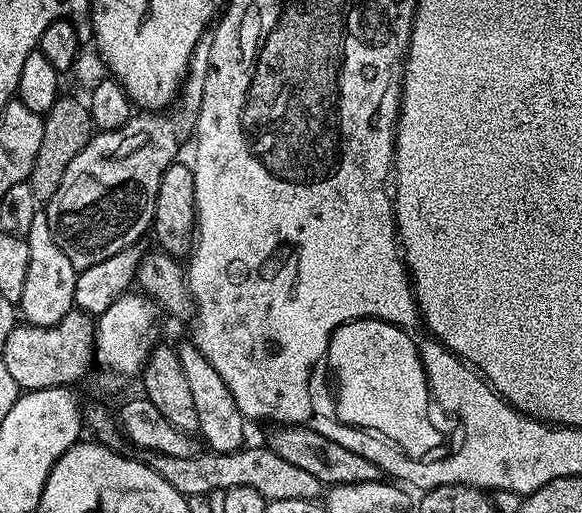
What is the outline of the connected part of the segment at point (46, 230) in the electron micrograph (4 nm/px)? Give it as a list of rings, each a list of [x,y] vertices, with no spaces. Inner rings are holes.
[[[38,211],[32,219],[31,229],[25,234],[28,243],[28,276],[24,279],[24,295],[20,302],[20,313],[31,325],[58,325],[64,315],[75,308],[74,292],[78,273],[72,259],[60,251],[56,239],[52,235],[52,227],[48,227],[45,212]]]

